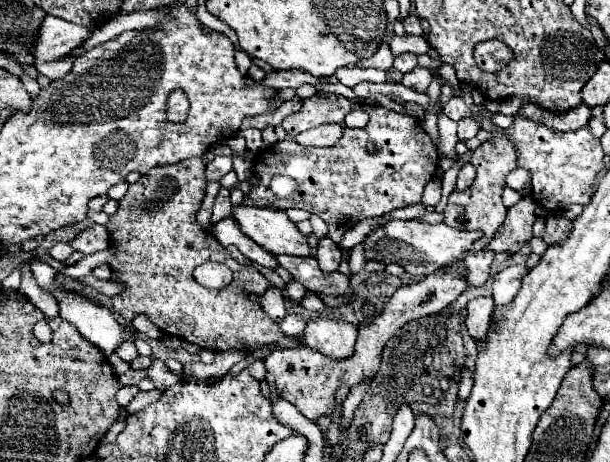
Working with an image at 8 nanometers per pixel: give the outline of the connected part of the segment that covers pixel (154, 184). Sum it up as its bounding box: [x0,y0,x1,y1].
[106,158,300,352]

